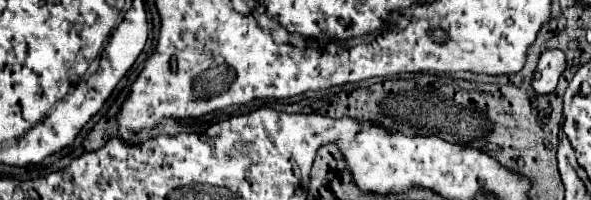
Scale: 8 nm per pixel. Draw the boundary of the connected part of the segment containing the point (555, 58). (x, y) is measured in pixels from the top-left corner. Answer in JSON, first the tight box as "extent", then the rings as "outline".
{"extent":[533,49,565,95],"outline":[[[547,49],[539,57],[539,65],[533,75],[533,89],[541,95],[555,91],[563,71],[565,71],[565,53],[559,49]]]}

